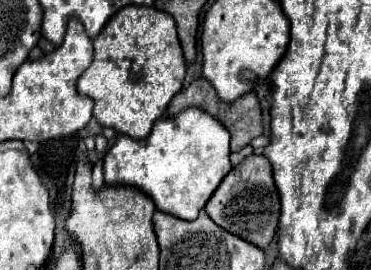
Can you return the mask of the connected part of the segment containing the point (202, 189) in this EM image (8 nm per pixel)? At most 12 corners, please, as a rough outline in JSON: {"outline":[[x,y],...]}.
{"outline":[[191,107],[119,135],[105,185],[193,221],[231,171],[229,131]]}

